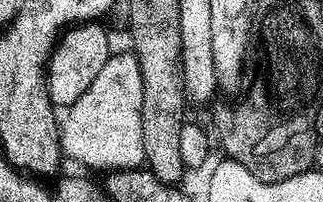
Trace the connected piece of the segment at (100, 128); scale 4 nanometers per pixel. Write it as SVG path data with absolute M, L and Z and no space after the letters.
M112 55L92 87L76 99L60 121L60 144L67 158L79 161L90 169L113 171L136 169L145 162L142 134L142 71L133 55Z

